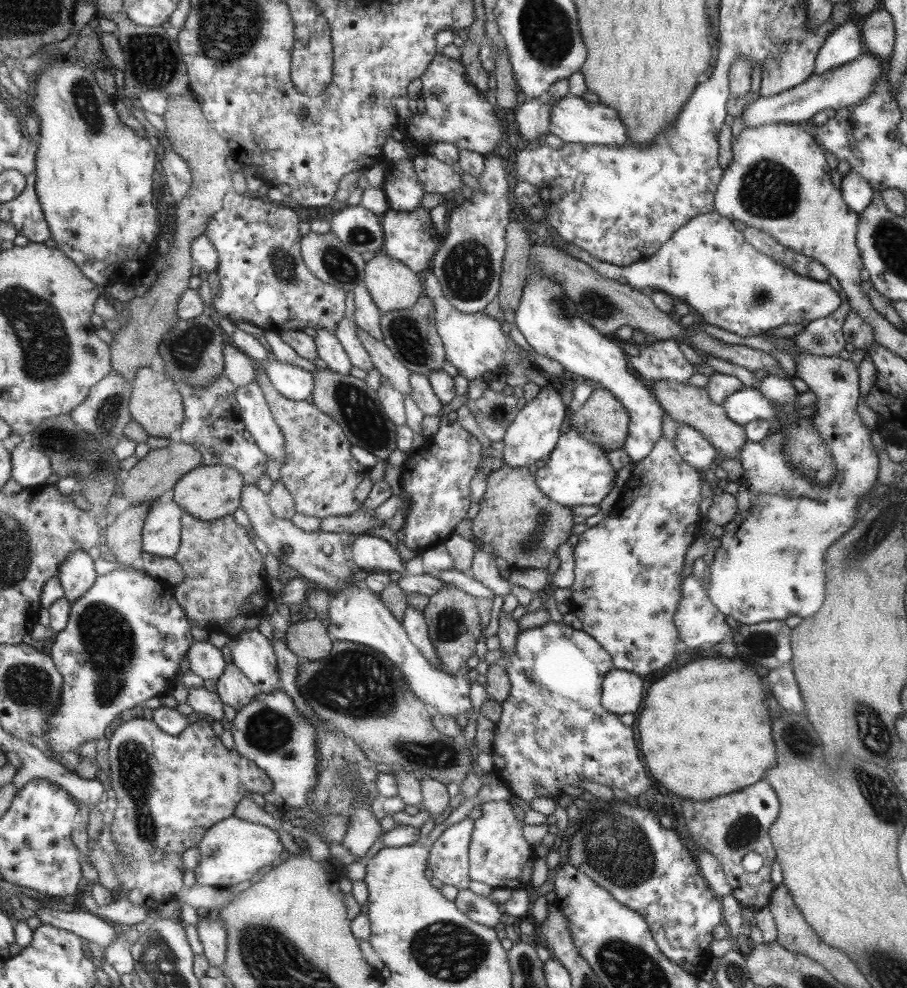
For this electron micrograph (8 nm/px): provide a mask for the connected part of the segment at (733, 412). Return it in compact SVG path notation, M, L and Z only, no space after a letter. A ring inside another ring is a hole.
M746 387L728 396L723 407L727 411L727 416L739 425L754 420L768 420L778 412L776 405L772 405L770 399L760 390Z

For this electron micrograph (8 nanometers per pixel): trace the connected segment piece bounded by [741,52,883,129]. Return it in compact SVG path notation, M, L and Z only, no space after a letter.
M864 52L856 60L830 69L824 74L812 74L806 82L782 91L778 95L756 97L754 101L750 101L741 115L742 125L750 129L772 124L803 124L804 121L811 120L816 114L828 108L839 111L857 106L862 99L870 97L874 81L878 81L882 74L880 59Z

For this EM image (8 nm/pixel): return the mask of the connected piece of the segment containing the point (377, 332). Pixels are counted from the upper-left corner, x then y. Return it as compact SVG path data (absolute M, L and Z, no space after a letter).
M364 284L354 290L355 311L354 318L358 327L372 335L376 340L382 341L380 309L376 306L370 292Z

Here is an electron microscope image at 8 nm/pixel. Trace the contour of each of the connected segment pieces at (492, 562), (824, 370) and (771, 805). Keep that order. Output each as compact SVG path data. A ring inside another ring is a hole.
M475 540L474 546L474 556L469 574L473 575L486 588L492 590L492 594L495 596L505 597L511 594L509 579L500 576L496 560L492 558L489 547L480 540Z
M708 322L694 324L692 330L702 330L732 345L744 345L770 354L772 350L792 354L796 362L797 377L804 380L810 391L818 398L812 415L814 430L824 440L822 444L830 450L832 462L836 466L834 481L824 488L818 488L816 485L816 490L814 490L810 477L804 477L808 476L808 473L794 469L794 465L784 455L784 444L786 444L784 429L777 429L773 435L768 435L760 442L747 440L747 444L744 444L740 450L739 457L743 466L739 491L735 495L739 502L739 512L731 523L724 525L725 531L720 537L720 546L714 551L713 561L709 563L709 572L704 578L706 594L722 615L730 616L735 621L746 625L772 620L794 622L800 621L800 618L814 616L820 610L824 596L826 596L824 590L826 590L827 572L824 572L824 554L830 548L830 544L834 544L844 532L848 532L854 526L857 521L856 504L860 496L866 494L876 484L876 478L878 478L878 454L870 440L872 430L862 424L860 415L856 413L858 402L860 402L858 367L852 360L845 360L839 355L816 356L806 351L798 351L792 339L770 337L767 332L742 337L724 328L708 324Z
M763 778L738 792L716 796L710 800L688 798L682 802L682 806L684 808L681 813L688 824L688 830L694 836L693 840L718 859L730 885L731 894L738 904L754 910L767 906L776 886L771 879L772 868L777 864L771 827L779 818L782 806L772 785ZM750 850L758 852L764 860L764 866L757 872L749 872L742 866L742 858Z

